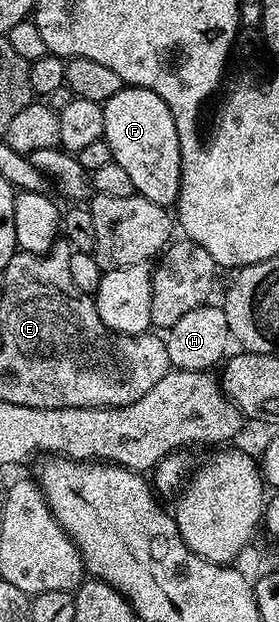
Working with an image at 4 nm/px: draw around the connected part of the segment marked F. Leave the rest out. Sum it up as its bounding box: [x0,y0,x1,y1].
[102,85,181,207]

